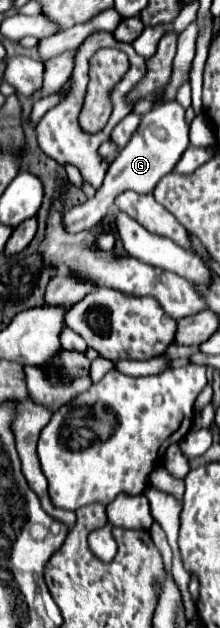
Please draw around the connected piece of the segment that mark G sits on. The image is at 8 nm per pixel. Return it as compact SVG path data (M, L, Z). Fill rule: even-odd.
M177 101L159 103L147 115L141 117L137 131L133 133L131 141L119 151L117 159L109 165L107 175L93 195L83 205L71 207L63 219L67 231L85 231L91 229L99 219L103 219L115 203L115 197L127 189L137 193L153 193L153 187L159 179L173 171L175 163L183 155L189 145L189 125L185 123L185 109Z

